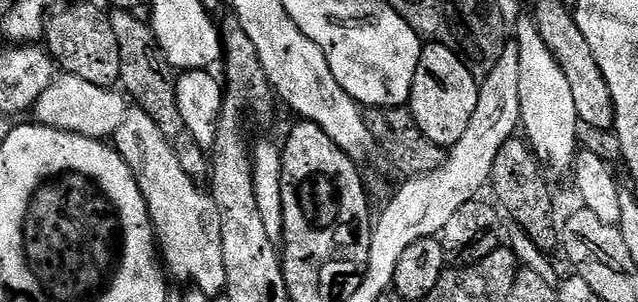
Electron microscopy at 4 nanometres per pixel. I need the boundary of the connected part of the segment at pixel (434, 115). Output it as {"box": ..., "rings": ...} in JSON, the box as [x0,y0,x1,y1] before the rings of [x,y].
{"box":[410,42,480,148],"rings":[[[428,42],[421,49],[418,72],[414,72],[410,109],[418,128],[431,142],[445,148],[456,146],[474,120],[479,95],[480,82],[460,55],[437,42]]]}

